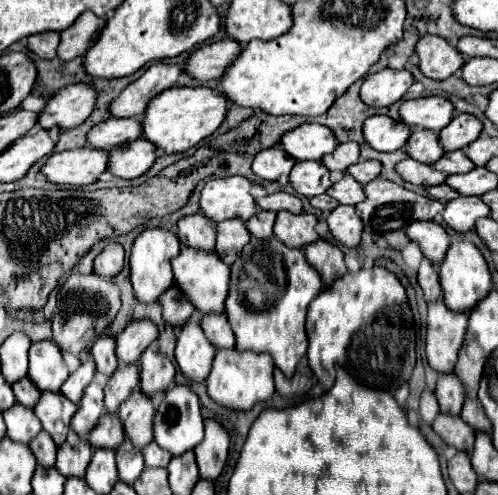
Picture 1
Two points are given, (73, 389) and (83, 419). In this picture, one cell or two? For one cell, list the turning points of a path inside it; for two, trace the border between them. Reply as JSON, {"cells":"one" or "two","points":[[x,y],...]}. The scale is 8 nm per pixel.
{"cells":"two","points":[[79,404],[80,400],[83,398],[83,395],[85,394],[86,388],[90,385],[90,382],[92,382],[92,380],[97,376],[97,373]]}

